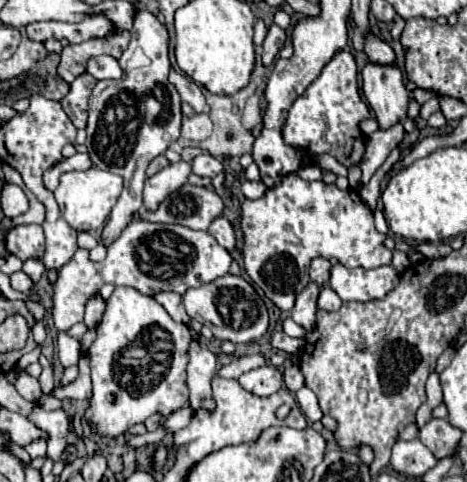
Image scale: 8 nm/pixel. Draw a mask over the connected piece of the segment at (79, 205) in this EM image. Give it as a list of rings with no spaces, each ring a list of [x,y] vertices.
[[[91,166],[89,170],[83,170],[83,172],[77,172],[77,170],[65,172],[53,194],[61,208],[61,216],[65,218],[65,222],[77,232],[83,232],[83,230],[87,232],[87,230],[97,230],[107,222],[107,218],[121,194],[121,188],[123,188],[121,176],[105,172],[97,166]]]

